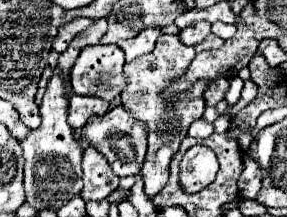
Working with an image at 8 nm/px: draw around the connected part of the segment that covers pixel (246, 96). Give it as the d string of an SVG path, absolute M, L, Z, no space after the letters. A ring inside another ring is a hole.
M251 80L244 81L239 101L235 104L235 106L233 106L233 108L231 108L231 110L229 110L230 117L235 116L237 112L241 111L247 106L247 104L250 104L253 101L255 94L257 94L257 90L255 90L255 88L257 88L257 86L255 86Z

